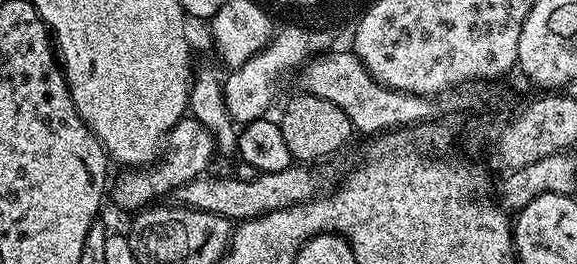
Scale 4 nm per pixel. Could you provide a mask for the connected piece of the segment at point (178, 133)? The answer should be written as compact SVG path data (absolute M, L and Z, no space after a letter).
M188 114L179 120L177 126L165 141L165 151L154 166L146 170L123 170L119 177L114 177L109 188L110 199L115 199L119 208L142 210L160 198L167 198L175 189L182 188L189 181L197 179L208 171L211 159L217 156L213 134L194 116Z

